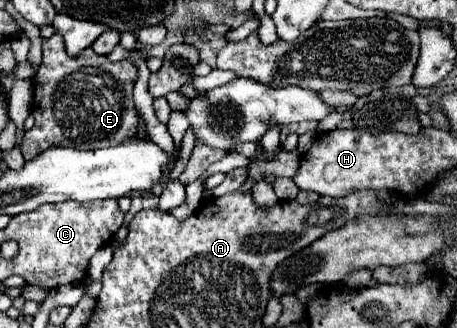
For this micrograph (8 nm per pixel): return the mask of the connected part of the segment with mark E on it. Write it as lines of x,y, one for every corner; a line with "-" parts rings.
56,33
50,39
44,39
42,44
42,62
36,72
34,81
34,93
38,99
42,99
42,115
36,117
36,125
26,131
24,143
22,143
22,155
26,161
32,161
36,155
40,155
44,149
52,145
66,145
76,149
102,149
120,145
122,141
134,137
138,133
138,111
134,107
132,89
138,77
138,69
132,61
118,61
112,63
104,55
96,55
90,47
84,49
80,57
70,57
64,51
62,37

